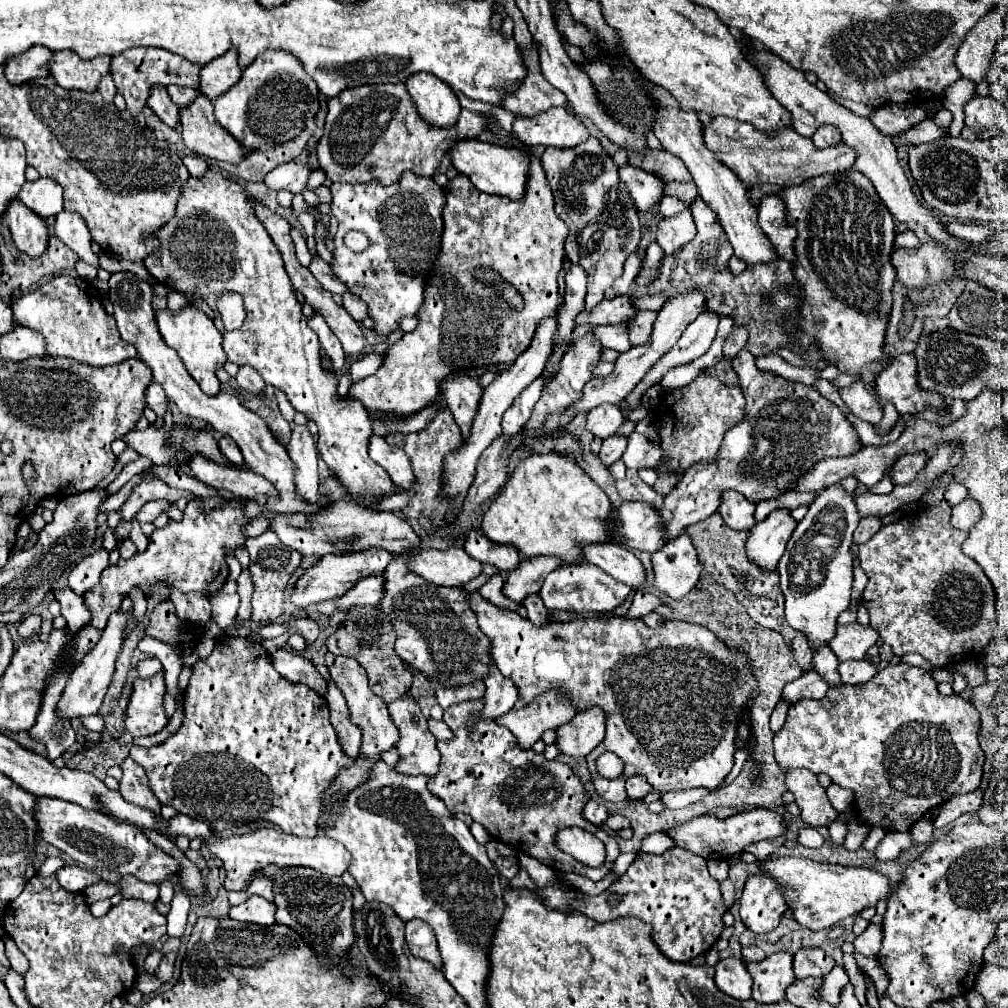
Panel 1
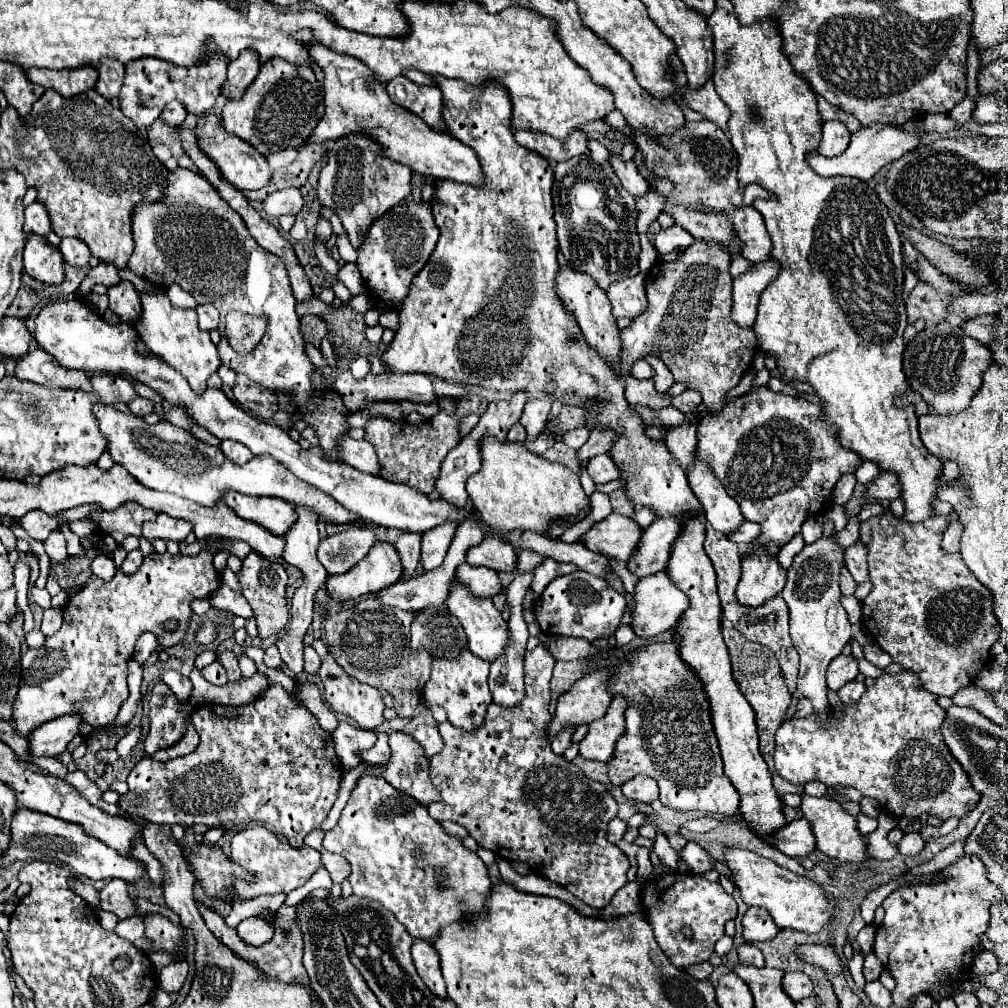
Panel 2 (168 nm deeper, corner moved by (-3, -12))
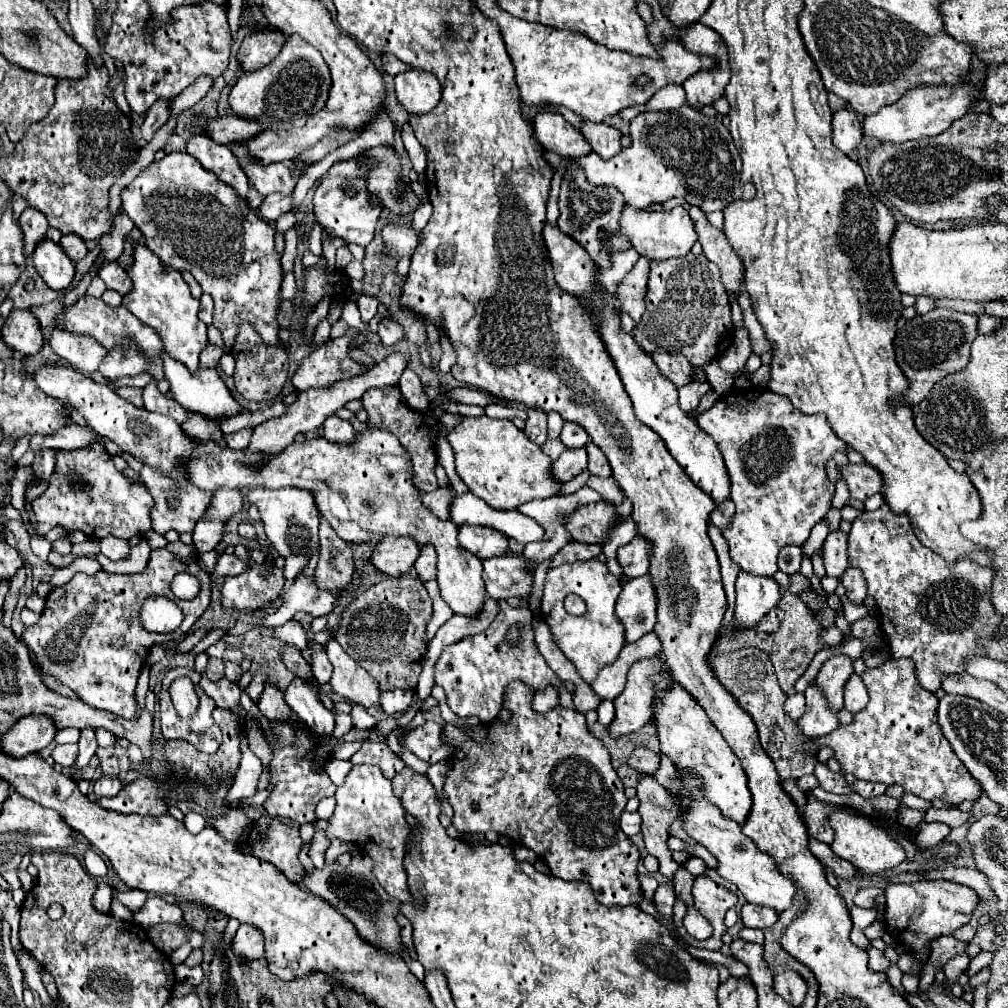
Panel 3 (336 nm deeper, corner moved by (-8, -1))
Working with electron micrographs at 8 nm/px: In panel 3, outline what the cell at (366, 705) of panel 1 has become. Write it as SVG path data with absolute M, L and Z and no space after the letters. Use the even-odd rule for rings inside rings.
M336 640L328 642L326 654L334 666L330 686L338 696L346 698L352 704L362 704L364 708L378 704L380 688L376 686L376 680L368 676L364 668L356 666L356 662L352 662L352 658Z

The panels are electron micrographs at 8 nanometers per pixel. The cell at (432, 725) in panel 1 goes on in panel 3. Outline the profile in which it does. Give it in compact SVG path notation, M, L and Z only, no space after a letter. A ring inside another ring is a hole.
M426 722L422 728L408 730L404 734L404 748L408 748L418 758L434 764L450 758L452 750L440 742L440 726L436 722Z

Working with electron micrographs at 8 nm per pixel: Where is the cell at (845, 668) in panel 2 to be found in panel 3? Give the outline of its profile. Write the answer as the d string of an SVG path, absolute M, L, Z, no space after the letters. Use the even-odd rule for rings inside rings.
M838 654L838 656L832 656L830 660L826 660L820 668L820 672L816 674L814 682L816 686L822 690L826 702L828 702L828 708L838 714L842 708L844 708L844 700L842 700L842 690L844 690L844 684L846 680L852 676L854 668L852 668L854 660L844 656L844 654Z

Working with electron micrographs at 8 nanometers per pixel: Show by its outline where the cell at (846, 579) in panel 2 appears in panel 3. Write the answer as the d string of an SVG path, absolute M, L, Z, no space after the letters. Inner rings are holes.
M842 530L828 534L824 548L822 548L822 560L824 560L824 568L826 568L828 576L840 578L844 574L844 570L848 568L848 554L846 554L848 542L846 540L848 540L848 536Z

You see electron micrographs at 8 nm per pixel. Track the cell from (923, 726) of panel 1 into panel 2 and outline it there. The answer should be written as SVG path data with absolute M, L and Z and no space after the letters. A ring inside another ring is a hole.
M903 671L883 675L855 705L841 703L841 709L831 709L827 719L811 713L803 719L785 721L775 733L775 771L793 785L821 781L827 787L853 787L865 797L875 799L881 811L893 815L895 819L913 821L923 813L943 821L949 817L963 817L975 809L981 795L973 789L971 781L967 781L967 773L963 773L963 767L947 749L941 735L943 719L945 709L939 707L933 693L921 687L917 673Z

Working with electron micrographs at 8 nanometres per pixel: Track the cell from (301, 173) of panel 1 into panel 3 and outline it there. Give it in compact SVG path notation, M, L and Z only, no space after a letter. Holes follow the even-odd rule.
M270 194L264 198L264 202L258 208L260 218L264 218L266 222L274 222L280 214L292 210L292 198L280 198L280 194Z

